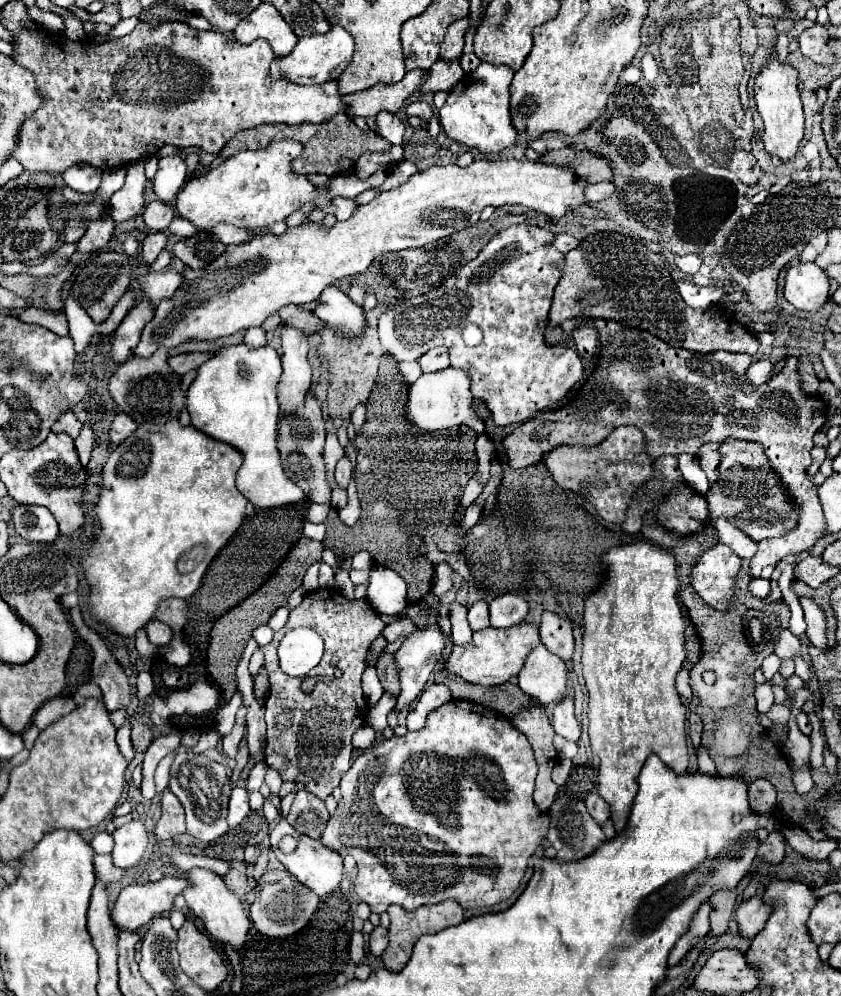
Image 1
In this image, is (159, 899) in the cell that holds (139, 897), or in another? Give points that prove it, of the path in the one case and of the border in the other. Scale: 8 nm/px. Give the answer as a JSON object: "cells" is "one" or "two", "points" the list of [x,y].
{"cells":"one","points":[[149,901]]}

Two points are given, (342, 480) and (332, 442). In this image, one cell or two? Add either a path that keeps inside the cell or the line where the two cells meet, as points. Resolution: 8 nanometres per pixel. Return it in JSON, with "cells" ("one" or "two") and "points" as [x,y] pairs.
{"cells":"two","points":[[337,486],[336,480],[334,479],[334,471],[337,462],[340,460],[340,457],[343,457],[345,455]]}

